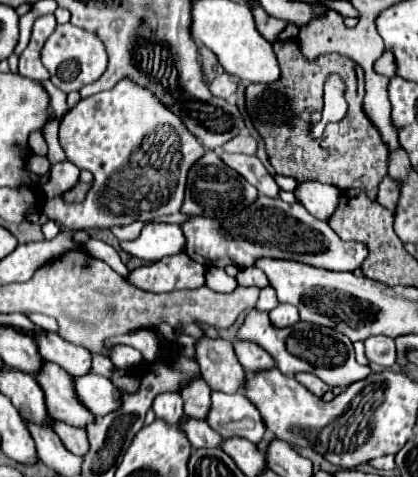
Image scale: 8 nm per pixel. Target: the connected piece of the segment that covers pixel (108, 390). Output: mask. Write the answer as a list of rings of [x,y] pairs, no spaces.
[[[88,372],[88,376],[78,376],[74,380],[76,380],[78,400],[94,416],[106,416],[108,412],[120,406],[120,392],[108,378]]]

